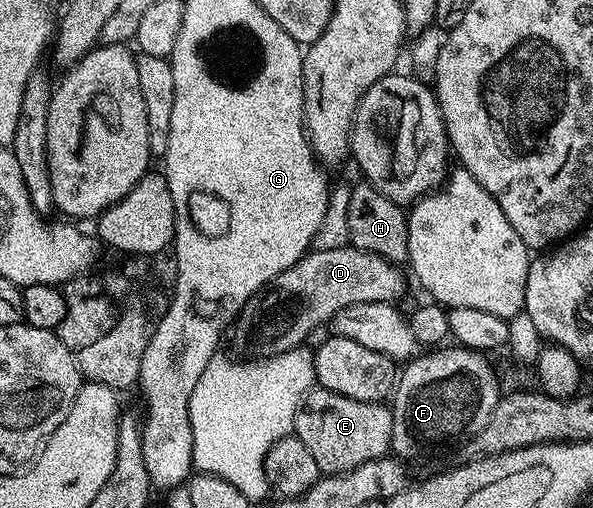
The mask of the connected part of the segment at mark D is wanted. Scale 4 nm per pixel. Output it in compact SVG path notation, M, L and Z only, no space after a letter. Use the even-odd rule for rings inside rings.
M344 245L331 251L313 249L296 261L287 271L283 271L274 279L268 281L260 291L255 294L247 304L242 307L236 321L231 326L233 345L238 354L249 359L264 359L274 357L283 351L291 351L304 346L309 333L316 331L320 325L328 326L333 316L341 309L351 307L355 303L393 303L405 293L405 277L400 273L398 266L374 253L362 249L354 249Z

